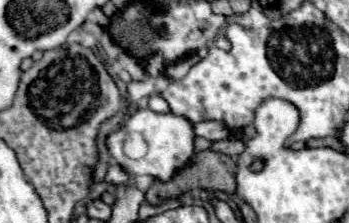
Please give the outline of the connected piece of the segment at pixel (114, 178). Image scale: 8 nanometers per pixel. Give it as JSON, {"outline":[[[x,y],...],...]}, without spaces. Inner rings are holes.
{"outline":[[[109,164],[109,170],[107,170],[107,174],[105,174],[105,180],[109,182],[109,184],[123,184],[123,186],[127,186],[127,174],[123,174],[123,170],[119,170],[119,166],[115,166],[115,164]]]}

